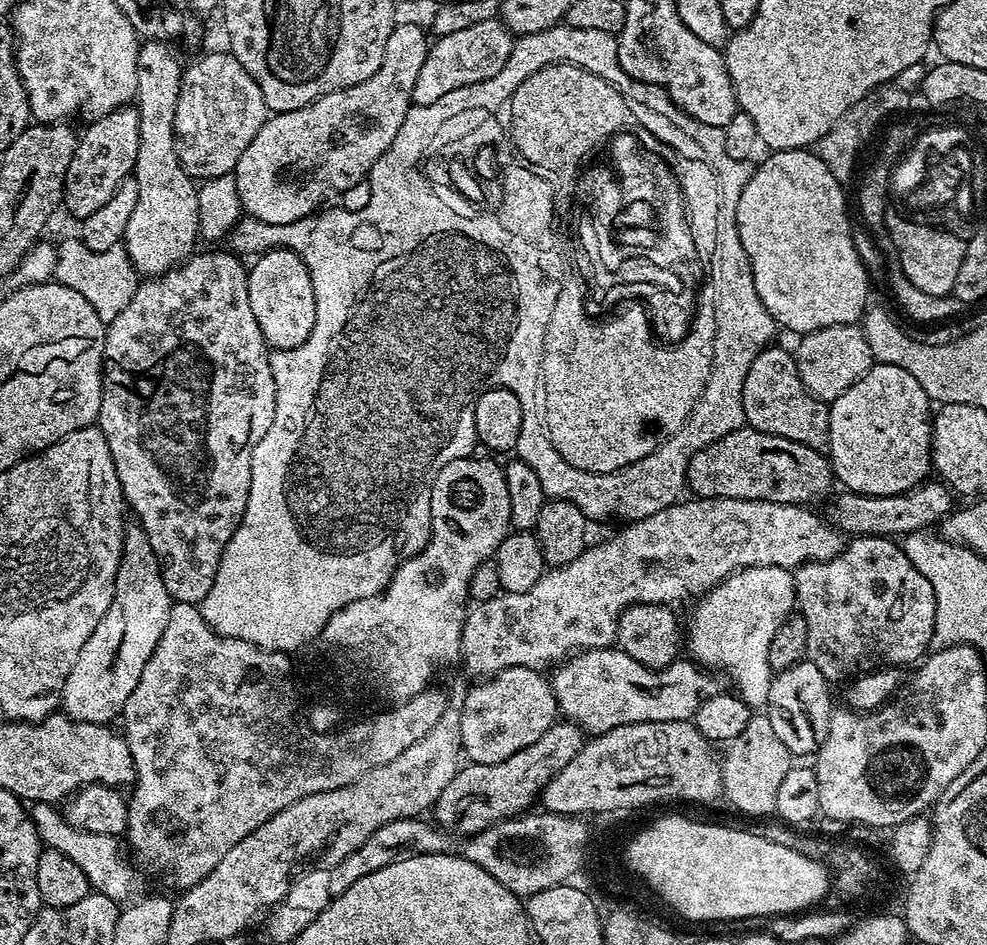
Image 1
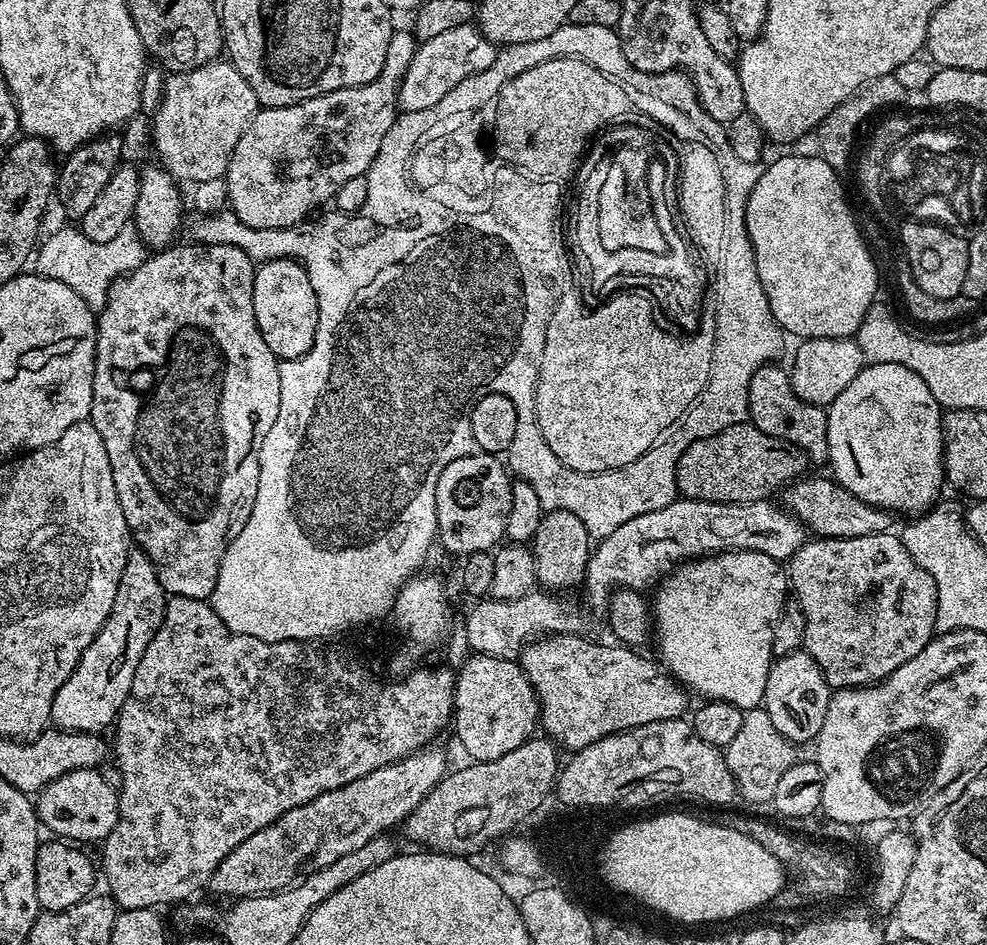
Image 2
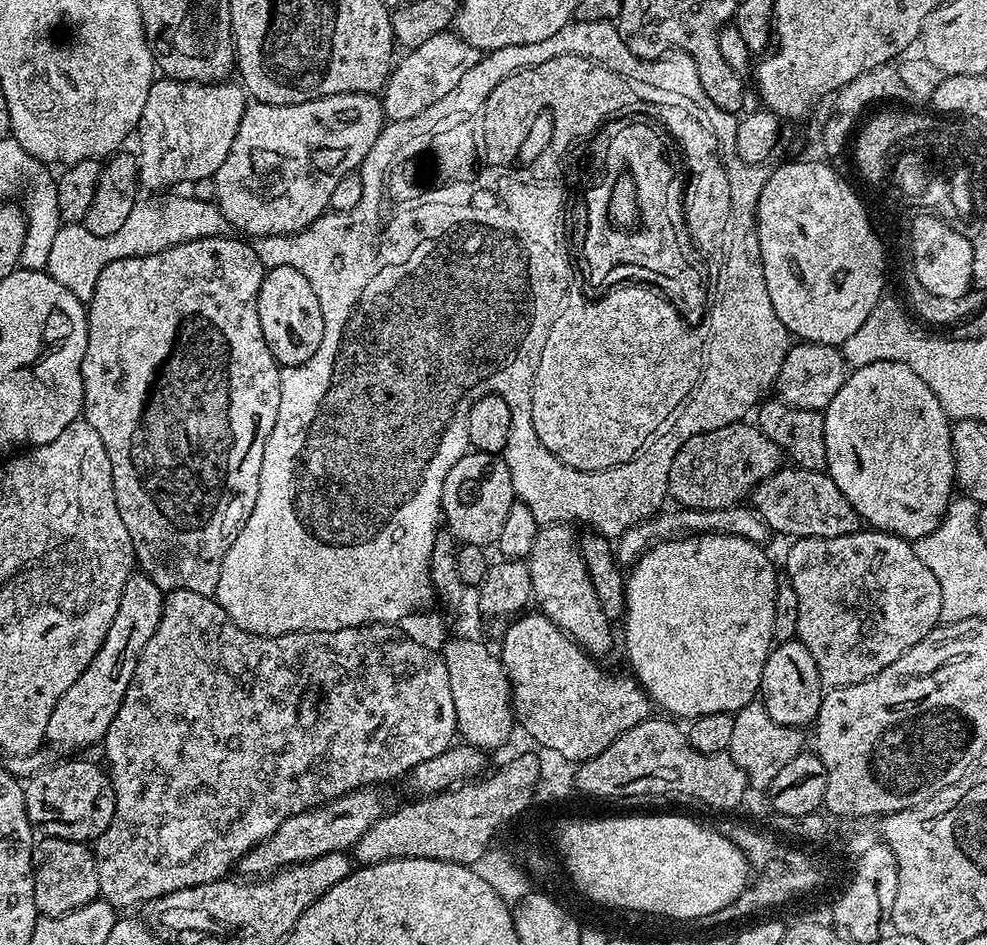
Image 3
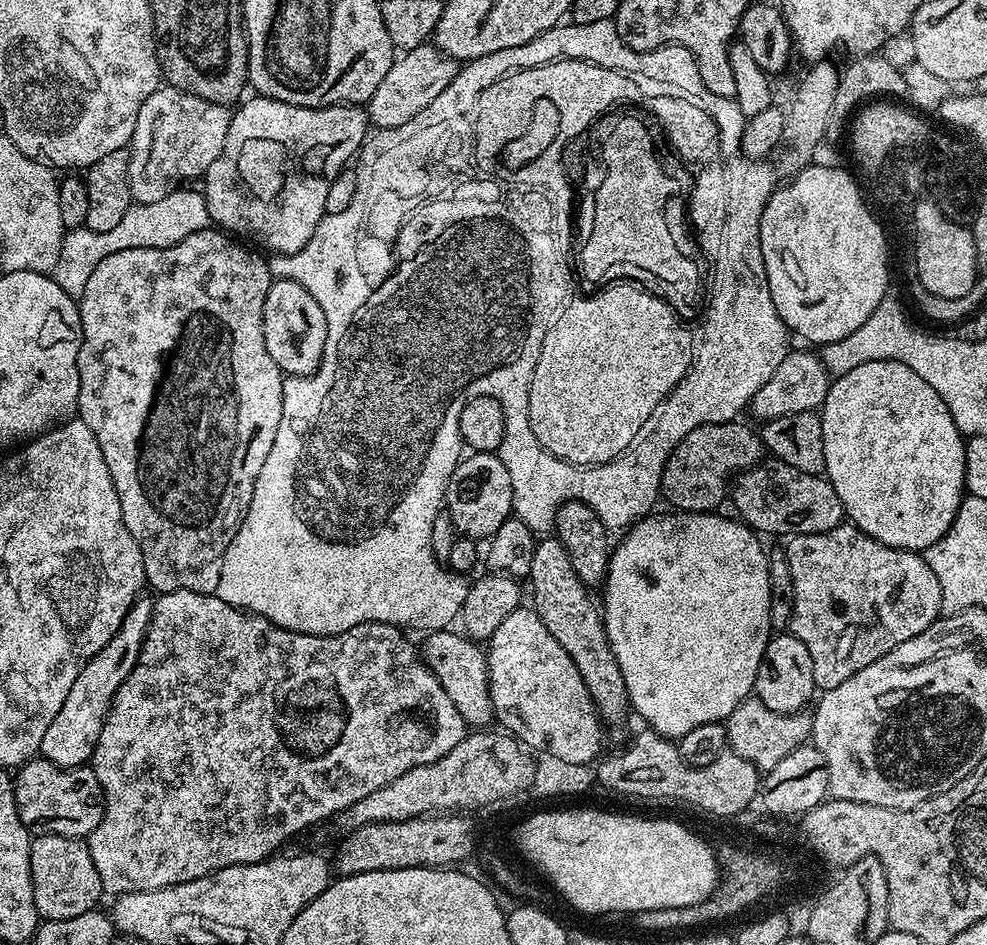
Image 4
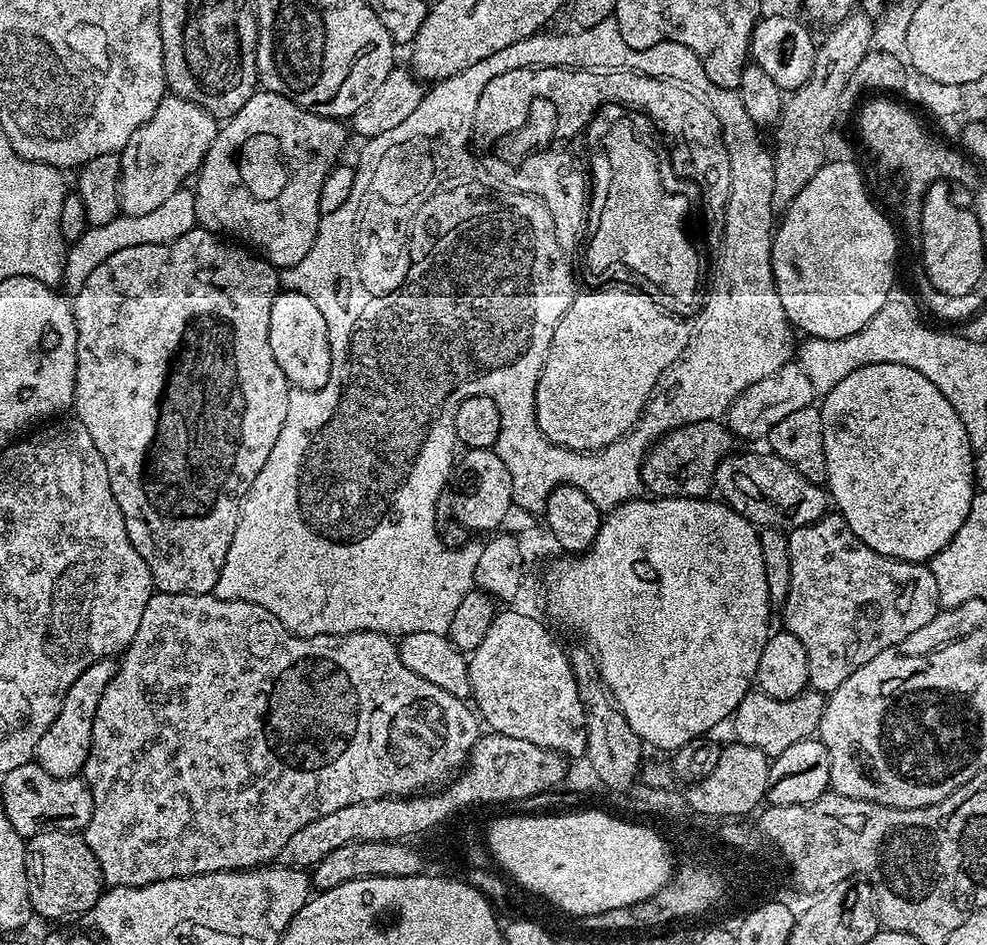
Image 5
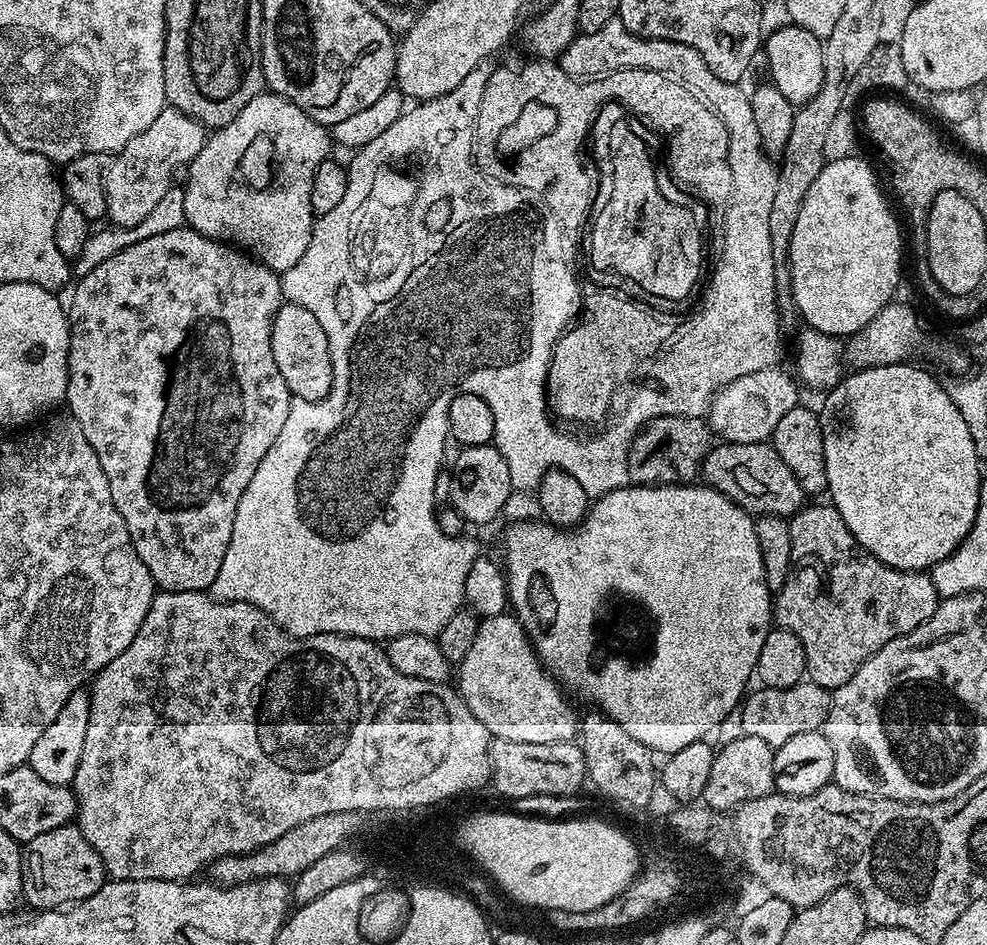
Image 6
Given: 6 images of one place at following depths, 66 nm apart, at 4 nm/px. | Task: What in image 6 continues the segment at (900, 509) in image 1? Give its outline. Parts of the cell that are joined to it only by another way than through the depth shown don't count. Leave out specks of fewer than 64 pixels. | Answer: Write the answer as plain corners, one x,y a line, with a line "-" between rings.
717,443
706,454
700,467
703,483
717,488
723,496
730,498
742,511
755,518
758,516
783,516
791,518
805,507
806,497
798,478
790,474
790,466
778,458
771,443
730,444

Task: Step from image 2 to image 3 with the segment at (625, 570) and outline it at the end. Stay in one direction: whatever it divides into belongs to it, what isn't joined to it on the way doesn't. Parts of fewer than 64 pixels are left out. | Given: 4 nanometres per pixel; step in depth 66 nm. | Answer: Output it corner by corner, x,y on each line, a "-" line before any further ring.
737,506
735,508
723,508
722,510
710,510
699,512
693,508
675,510
676,512
661,511
652,517
651,520
643,520
641,524
635,524
627,528
615,541
614,551
616,559
621,565
631,566
642,553
648,551
653,544
667,540
673,534
699,534
701,532
715,532
717,534
730,534
741,536
747,540
753,540
755,544
763,545
764,539
770,536
770,530
766,522
758,515
751,506

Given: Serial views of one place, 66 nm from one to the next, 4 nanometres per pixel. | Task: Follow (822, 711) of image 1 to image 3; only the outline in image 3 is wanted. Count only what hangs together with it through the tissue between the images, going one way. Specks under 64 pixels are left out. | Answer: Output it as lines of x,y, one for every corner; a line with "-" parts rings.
799,639
776,644
768,653
766,666
762,666
758,696
774,722
791,728
807,729
807,724
809,727
816,719
825,691
818,678
818,666
814,666
810,650
806,650

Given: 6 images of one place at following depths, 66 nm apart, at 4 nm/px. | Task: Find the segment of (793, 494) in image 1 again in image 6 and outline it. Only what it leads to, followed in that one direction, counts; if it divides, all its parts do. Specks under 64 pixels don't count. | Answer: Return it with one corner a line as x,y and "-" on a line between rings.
656,416
644,425
630,441
628,479
633,485
690,484
700,476
700,467
708,451
714,447
714,433
703,416

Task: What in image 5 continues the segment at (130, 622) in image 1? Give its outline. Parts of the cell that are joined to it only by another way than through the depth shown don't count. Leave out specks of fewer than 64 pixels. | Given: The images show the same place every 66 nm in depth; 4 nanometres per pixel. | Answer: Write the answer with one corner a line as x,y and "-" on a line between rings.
109,658
92,664
78,679
74,686
66,690
66,702
62,702
62,710
58,710
58,718
50,722
50,730
42,734
36,747
35,763
46,770
46,774
54,774
54,778
70,778
80,776
84,771
84,763
90,754
90,738
94,730
94,714
98,714
98,702
102,698
102,690
110,682
113,672
116,670
117,661

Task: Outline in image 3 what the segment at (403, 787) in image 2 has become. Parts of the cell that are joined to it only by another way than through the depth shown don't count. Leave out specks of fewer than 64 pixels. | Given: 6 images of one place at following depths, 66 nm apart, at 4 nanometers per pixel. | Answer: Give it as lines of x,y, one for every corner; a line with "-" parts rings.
359,788
290,818
274,835
261,844
255,844
241,858
239,871
244,871
241,873
248,878
268,878
273,872
288,868
291,864
322,858
322,854
331,852
348,852
358,838
383,815
382,802
374,792
370,788

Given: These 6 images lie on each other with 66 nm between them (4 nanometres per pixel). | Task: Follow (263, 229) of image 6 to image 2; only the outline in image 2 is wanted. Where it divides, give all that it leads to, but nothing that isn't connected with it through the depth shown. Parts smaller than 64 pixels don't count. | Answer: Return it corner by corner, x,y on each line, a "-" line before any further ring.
400,30
393,31
390,38
390,46
386,50
386,62
382,66
382,70
378,74
378,78
369,84
363,84
357,88
343,88
342,90
334,90
327,92
321,96
315,96
309,100
303,100
297,104
290,106
282,106
281,108
261,107
256,113
256,117
250,122
250,126
246,126
246,130
242,134
242,138
238,138
238,146
234,146
234,154
228,163
228,170
224,173
223,179
228,185
227,207
231,212
237,215
237,218
252,227
294,227
307,221
313,215
315,208
323,209
323,204
335,197
336,191
342,186
342,182
350,182
350,178
358,178
361,174
367,173
368,167
374,162
374,158
378,154
378,150
382,150
382,138
386,138
386,134
390,134
390,126
394,126
398,115
398,101
400,98
400,83
403,82
405,74
410,70
410,62
414,58
418,41
411,31

